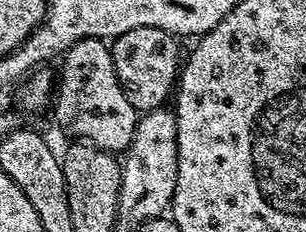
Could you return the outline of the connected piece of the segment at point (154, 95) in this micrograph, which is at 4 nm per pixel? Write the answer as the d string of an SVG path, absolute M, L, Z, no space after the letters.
M135 27L135 31L127 31L121 37L112 38L111 52L117 82L138 114L160 109L168 97L170 100L174 96L183 68L183 52L177 44L179 41L174 34L159 27Z

